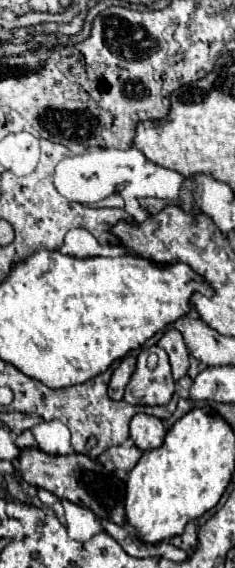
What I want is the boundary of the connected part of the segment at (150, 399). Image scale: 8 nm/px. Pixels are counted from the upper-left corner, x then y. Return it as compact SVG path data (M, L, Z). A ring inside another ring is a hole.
M150 346L142 350L136 358L136 370L130 376L130 382L124 392L124 400L132 406L136 404L156 406L156 404L168 404L172 394L174 394L174 380L170 374L168 354L158 346ZM152 352L158 354L158 366L154 370L146 366L146 358Z

